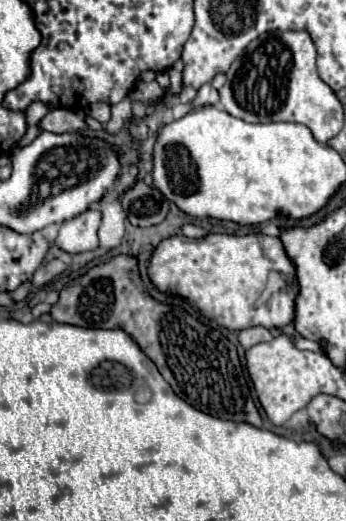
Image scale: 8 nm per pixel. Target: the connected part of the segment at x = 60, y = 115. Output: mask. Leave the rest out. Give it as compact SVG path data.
M50 109L44 119L40 121L40 127L44 131L52 133L70 133L70 131L84 131L86 125L84 111L70 111L70 109Z

